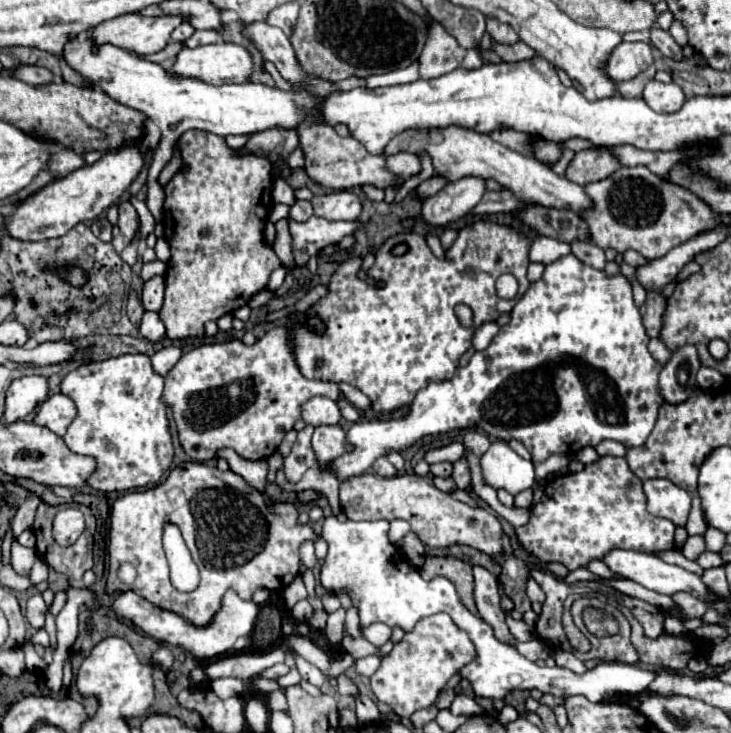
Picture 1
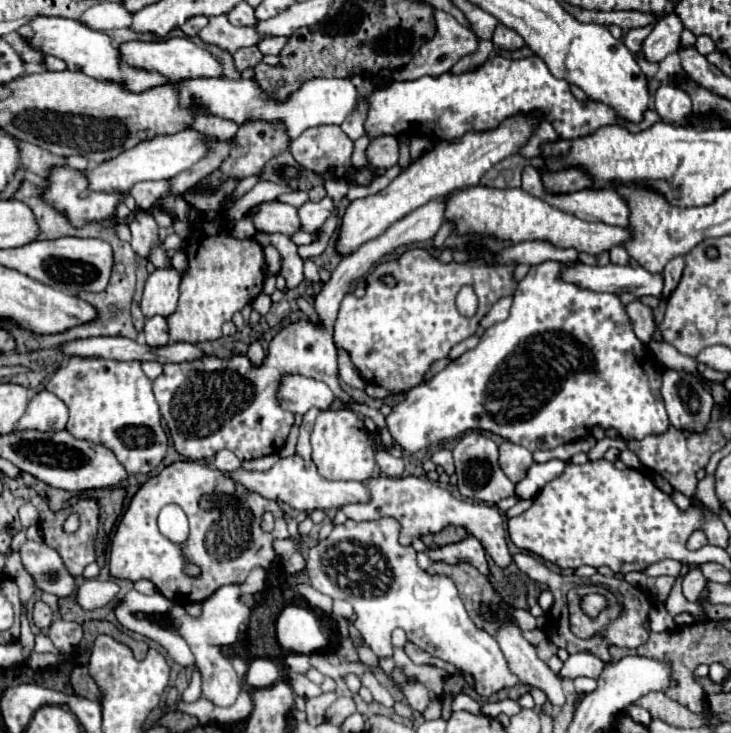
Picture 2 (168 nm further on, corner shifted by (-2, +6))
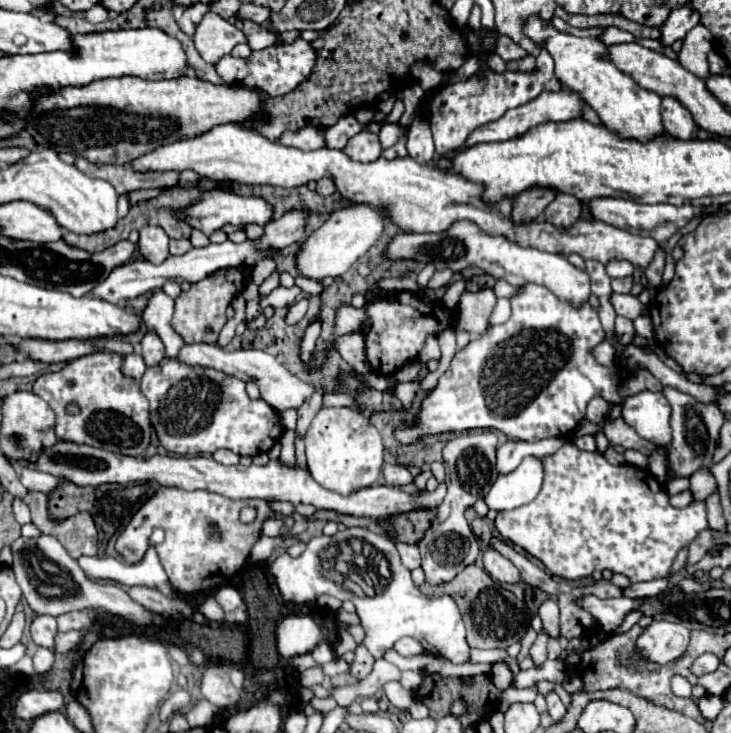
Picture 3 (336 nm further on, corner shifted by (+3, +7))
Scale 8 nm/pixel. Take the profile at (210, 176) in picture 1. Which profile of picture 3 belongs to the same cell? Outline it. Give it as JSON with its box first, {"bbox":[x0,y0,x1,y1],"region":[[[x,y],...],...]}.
{"bbox":[172,266,248,344],"region":[[[244,266],[238,268],[222,268],[214,274],[206,276],[200,282],[194,282],[190,290],[182,292],[176,298],[176,310],[172,318],[172,328],[182,336],[184,342],[206,342],[216,344],[218,334],[226,324],[226,308],[232,304],[232,300],[246,288],[248,278],[244,274]]]}

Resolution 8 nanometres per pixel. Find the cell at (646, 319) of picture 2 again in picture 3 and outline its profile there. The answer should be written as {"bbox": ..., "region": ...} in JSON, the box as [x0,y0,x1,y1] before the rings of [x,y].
{"bbox":[616,316,636,344],"region":[[[616,316],[616,334],[618,334],[622,344],[632,344],[634,336],[636,336],[632,320],[624,318],[624,316]]]}

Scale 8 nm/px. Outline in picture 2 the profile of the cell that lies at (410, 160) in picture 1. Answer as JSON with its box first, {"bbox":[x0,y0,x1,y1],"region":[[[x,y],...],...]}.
{"bbox":[365,135,399,169],"region":[[[381,135],[379,139],[373,139],[365,151],[367,161],[377,169],[389,169],[397,165],[399,159],[399,145],[393,135]]]}

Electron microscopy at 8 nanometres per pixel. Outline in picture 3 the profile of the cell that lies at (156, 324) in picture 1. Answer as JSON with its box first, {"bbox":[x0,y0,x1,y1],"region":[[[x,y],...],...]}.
{"bbox":[142,332,164,366],"region":[[[146,332],[142,338],[142,358],[148,366],[156,366],[164,358],[164,346],[158,334]]]}

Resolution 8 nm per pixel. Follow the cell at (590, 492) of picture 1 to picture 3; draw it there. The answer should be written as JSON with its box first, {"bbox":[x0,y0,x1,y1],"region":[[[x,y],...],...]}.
{"bbox":[494,442,710,582],"region":[[[566,442],[556,454],[542,458],[546,478],[540,494],[526,506],[500,512],[494,520],[500,536],[524,548],[538,558],[552,574],[564,580],[590,576],[594,570],[612,570],[630,578],[630,582],[664,578],[682,546],[688,546],[700,532],[710,530],[706,518],[706,500],[694,500],[686,508],[674,508],[666,488],[646,470],[630,464],[612,466],[600,452],[580,452],[574,442]]]}

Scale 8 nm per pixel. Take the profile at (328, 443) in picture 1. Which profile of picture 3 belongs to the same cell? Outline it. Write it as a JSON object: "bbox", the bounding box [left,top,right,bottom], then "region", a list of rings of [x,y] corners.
{"bbox":[304,408,382,494],"region":[[[322,408],[312,420],[304,444],[312,478],[320,486],[338,494],[350,494],[372,486],[382,472],[382,438],[370,420],[356,408]]]}

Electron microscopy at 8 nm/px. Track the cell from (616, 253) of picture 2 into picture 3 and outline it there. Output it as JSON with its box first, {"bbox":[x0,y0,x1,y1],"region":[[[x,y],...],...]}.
{"bbox":[606,260,636,278],"region":[[[610,260],[606,264],[606,272],[610,278],[624,278],[624,276],[634,274],[634,270],[636,270],[636,266],[626,260]]]}

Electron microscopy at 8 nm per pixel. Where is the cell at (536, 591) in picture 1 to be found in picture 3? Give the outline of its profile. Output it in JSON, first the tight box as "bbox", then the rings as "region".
{"bbox":[538,600,558,638],"region":[[[544,600],[542,606],[538,608],[538,614],[542,618],[542,624],[544,624],[544,630],[552,636],[552,638],[558,638],[558,604],[554,600]]]}

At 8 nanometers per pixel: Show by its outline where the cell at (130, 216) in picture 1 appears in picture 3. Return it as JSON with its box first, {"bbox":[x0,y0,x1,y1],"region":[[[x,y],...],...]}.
{"bbox":[138,226,168,262],"region":[[[144,226],[140,230],[140,240],[138,240],[138,252],[148,260],[148,262],[164,262],[168,252],[168,234],[160,226]]]}

